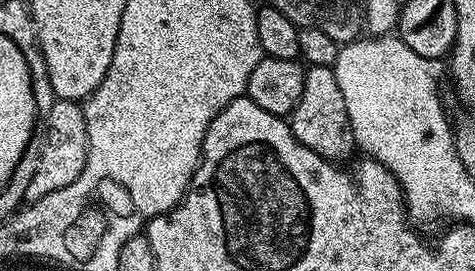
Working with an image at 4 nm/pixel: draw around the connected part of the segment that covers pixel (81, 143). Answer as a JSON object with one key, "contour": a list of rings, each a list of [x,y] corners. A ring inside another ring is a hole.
{"contour":[[[56,98],[54,105],[44,112],[45,121],[41,123],[41,139],[38,138],[38,159],[34,173],[26,185],[24,200],[40,201],[47,194],[61,190],[80,177],[87,162],[87,121],[82,106],[71,100]]]}

